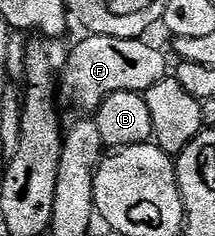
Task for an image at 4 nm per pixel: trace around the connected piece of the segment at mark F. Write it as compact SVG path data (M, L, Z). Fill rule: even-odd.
M111 36L85 37L70 52L66 65L60 68L60 96L74 110L96 110L112 94L117 92L141 92L149 90L157 80L168 75L166 56L158 48L145 44L145 39L125 40Z

